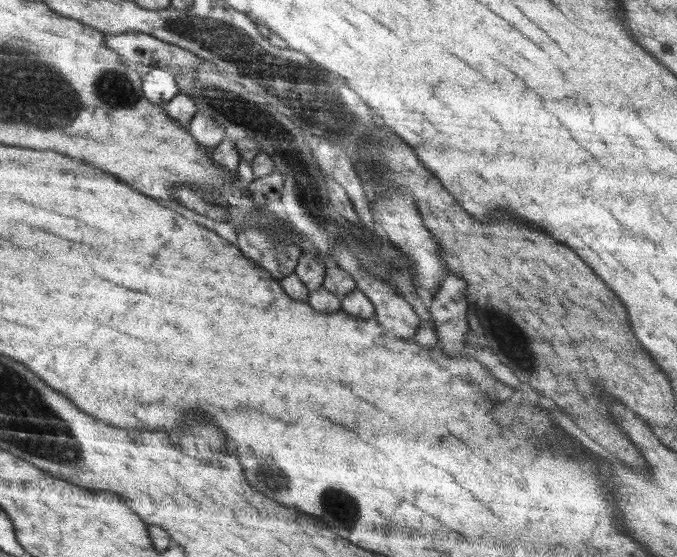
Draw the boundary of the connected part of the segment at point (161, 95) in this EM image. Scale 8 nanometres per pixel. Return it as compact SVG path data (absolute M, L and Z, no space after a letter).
M154 67L143 75L143 92L148 100L156 104L166 104L178 94L176 77L167 67Z

